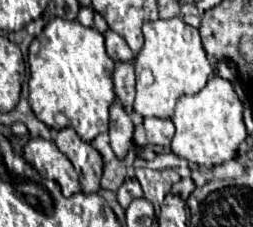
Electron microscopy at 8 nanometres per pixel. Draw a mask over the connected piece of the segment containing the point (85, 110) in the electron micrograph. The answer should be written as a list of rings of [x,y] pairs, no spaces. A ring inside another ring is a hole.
[[[55,17],[29,45],[29,105],[45,125],[73,127],[83,141],[93,141],[109,125],[109,107],[115,101],[113,69],[115,61],[107,55],[105,37],[97,29]],[[57,115],[65,117],[65,125],[55,121]]]

